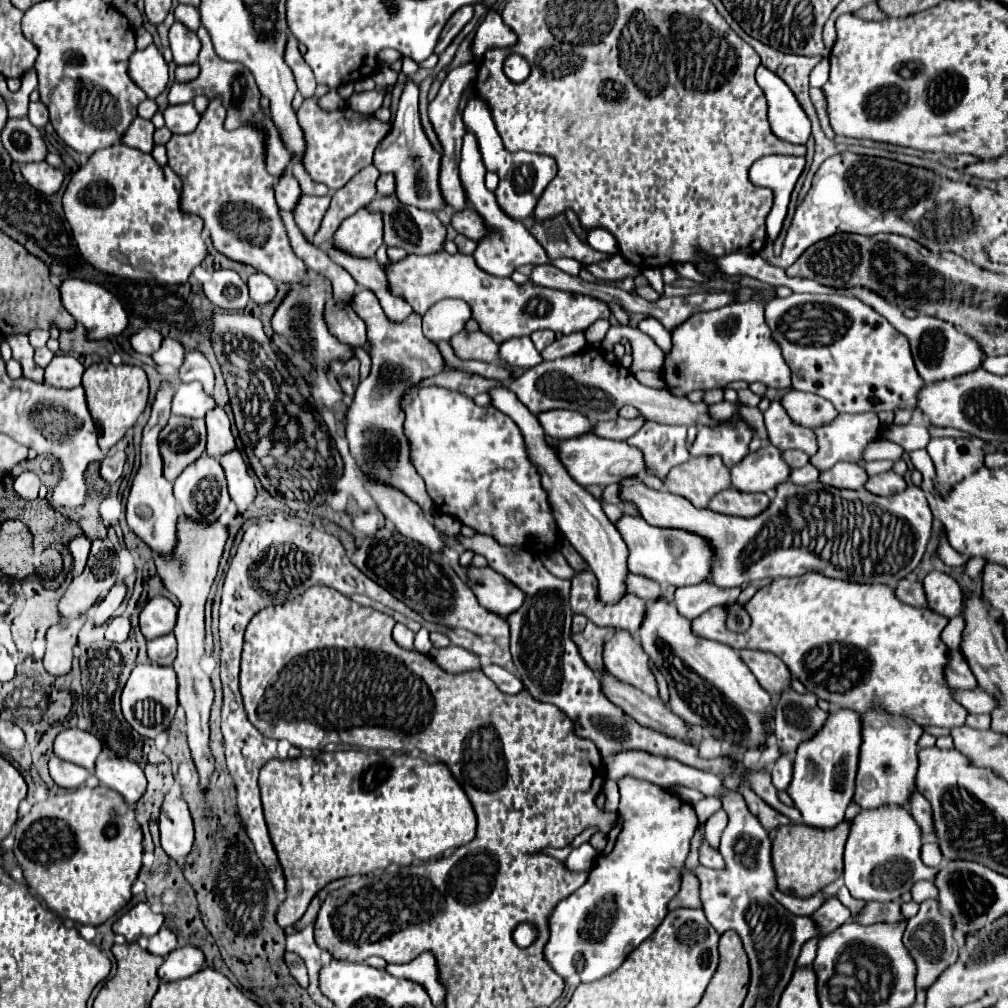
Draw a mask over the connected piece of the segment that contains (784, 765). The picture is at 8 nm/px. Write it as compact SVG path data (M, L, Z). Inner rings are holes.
M781 756L781 758L775 762L773 770L771 770L773 786L775 786L777 790L785 790L785 788L789 786L789 782L791 782L791 774L793 774L793 762L787 760L787 756Z

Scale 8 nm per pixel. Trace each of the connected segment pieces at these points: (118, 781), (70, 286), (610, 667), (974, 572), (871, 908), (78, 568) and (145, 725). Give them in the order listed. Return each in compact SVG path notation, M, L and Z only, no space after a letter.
M127 758L97 760L95 776L99 778L101 786L119 792L127 804L137 802L147 788L147 778L143 770Z
M69 278L69 280L63 280L61 288L61 302L63 302L63 308L77 320L81 322L89 336L99 340L99 338L113 338L117 334L121 334L127 326L127 312L123 308L123 304L109 292L105 290L103 286L99 284L93 284L93 282L85 282L85 280L79 280L79 278Z
M617 632L603 650L603 662L611 676L653 698L659 698L657 680L647 668L647 660L649 656L643 652L639 640L635 640L629 632Z
M971 556L969 562L967 562L967 574L969 574L971 578L977 578L977 576L981 574L983 566L985 566L985 558L981 558L981 556Z
M869 902L863 910L863 916L857 916L855 922L859 924L873 924L873 922L895 922L901 920L899 902Z
M79 536L79 538L73 538L71 540L69 550L73 554L73 572L75 574L81 574L83 572L85 562L87 562L87 554L89 554L89 548L91 548L91 540L87 540L85 536Z
M141 664L135 666L131 672L123 694L123 716L129 718L129 724L133 730L137 730L145 738L155 738L159 732L163 732L177 710L177 678L175 670L171 666L157 666L157 664Z

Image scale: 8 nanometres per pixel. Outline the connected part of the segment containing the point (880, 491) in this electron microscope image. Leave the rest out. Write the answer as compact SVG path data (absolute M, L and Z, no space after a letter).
M883 472L883 474L877 474L877 476L871 476L867 482L865 482L865 490L875 494L875 496L891 496L895 492L901 492L905 490L905 480L903 476L895 474L895 472Z

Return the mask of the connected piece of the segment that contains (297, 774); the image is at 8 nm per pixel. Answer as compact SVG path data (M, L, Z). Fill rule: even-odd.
M343 750L317 752L293 760L269 760L261 768L259 788L269 836L285 876L287 898L277 912L281 928L293 926L305 914L313 896L329 882L345 876L363 876L392 864L407 866L413 860L429 860L473 840L477 826L473 806L449 768L409 754L383 756L379 752Z

